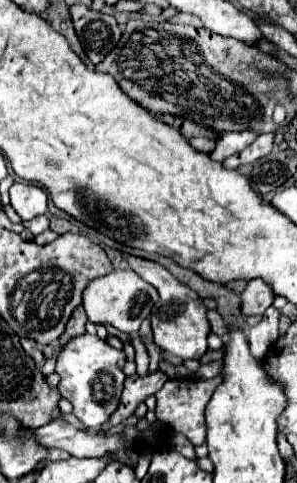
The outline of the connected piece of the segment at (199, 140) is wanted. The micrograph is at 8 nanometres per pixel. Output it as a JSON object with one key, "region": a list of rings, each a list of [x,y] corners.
{"region":[[[193,137],[189,142],[191,146],[193,146],[193,148],[195,148],[197,151],[207,154],[213,151],[216,144],[215,140],[208,139],[206,137]]]}

